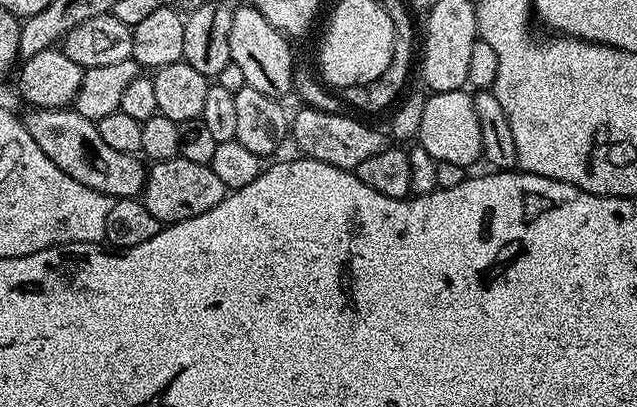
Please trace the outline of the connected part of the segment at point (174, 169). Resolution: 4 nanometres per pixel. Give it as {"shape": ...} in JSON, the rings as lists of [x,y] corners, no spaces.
{"shape":[[[178,155],[166,161],[154,161],[148,166],[145,175],[145,191],[143,200],[147,211],[155,215],[162,226],[174,225],[183,219],[195,219],[195,215],[203,215],[203,211],[211,211],[211,207],[219,207],[226,195],[223,179],[215,175],[215,171],[204,160],[192,161],[186,155]]]}

